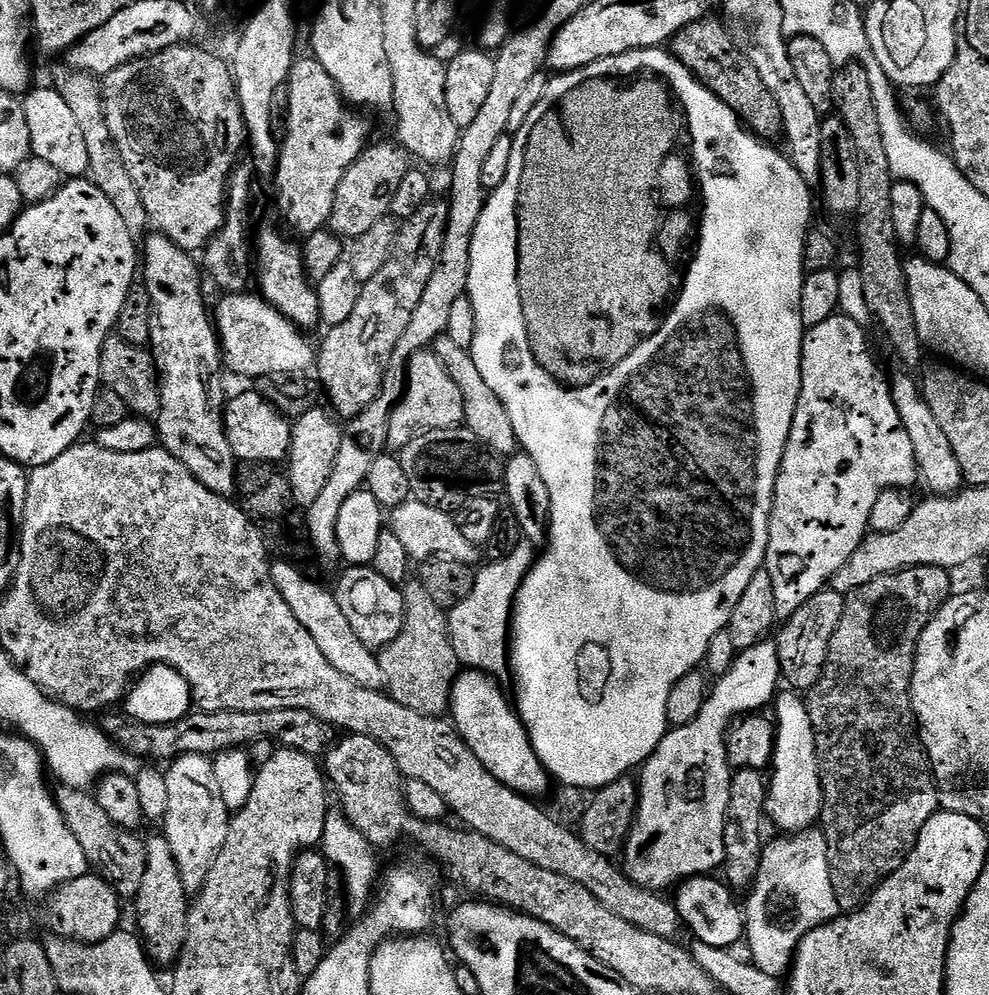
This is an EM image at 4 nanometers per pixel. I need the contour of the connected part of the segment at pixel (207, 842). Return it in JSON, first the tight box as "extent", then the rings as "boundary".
{"extent":[162,756,230,894],"boundary":[[[179,756],[166,768],[166,814],[162,821],[162,834],[166,842],[170,842],[170,854],[174,854],[174,862],[178,866],[178,874],[182,874],[182,886],[190,894],[198,893],[206,886],[206,878],[222,850],[226,846],[226,834],[230,823],[230,811],[222,800],[218,790],[217,779],[214,778],[214,764],[206,756]]]}

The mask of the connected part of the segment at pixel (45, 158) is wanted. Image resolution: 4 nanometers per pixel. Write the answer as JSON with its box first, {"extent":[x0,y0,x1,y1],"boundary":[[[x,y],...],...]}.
{"extent":[22,86,90,177],"boundary":[[[52,86],[31,92],[23,97],[22,103],[26,110],[26,123],[30,126],[32,156],[42,158],[42,162],[50,162],[50,166],[54,166],[61,177],[87,177],[90,154],[86,154],[86,138],[82,138],[82,130],[70,111],[70,106],[66,106],[66,98],[62,98],[62,94]]]}

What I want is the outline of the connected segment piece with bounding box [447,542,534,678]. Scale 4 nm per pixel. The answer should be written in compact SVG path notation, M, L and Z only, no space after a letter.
M527 542L513 544L511 552L493 559L493 564L476 572L470 594L447 613L452 649L465 669L476 669L495 678L509 675L512 614L518 590L534 563L532 552L533 545Z

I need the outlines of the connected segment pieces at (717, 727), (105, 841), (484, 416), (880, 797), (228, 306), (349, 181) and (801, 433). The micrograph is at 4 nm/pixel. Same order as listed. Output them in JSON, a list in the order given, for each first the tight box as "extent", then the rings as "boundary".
[{"extent":[622,638,782,890],"boundary":[[[765,638],[752,648],[745,648],[737,655],[736,660],[730,666],[730,670],[726,675],[719,677],[711,685],[708,699],[705,700],[702,710],[698,714],[698,718],[694,718],[694,722],[690,722],[681,728],[673,727],[662,738],[660,745],[654,750],[654,754],[649,760],[644,761],[638,772],[638,787],[640,790],[640,802],[636,807],[636,820],[632,823],[632,828],[628,831],[628,839],[622,849],[622,871],[624,875],[638,886],[650,888],[653,890],[668,890],[673,886],[679,885],[681,882],[691,880],[694,876],[706,876],[716,871],[723,865],[724,862],[724,823],[728,817],[728,807],[730,806],[730,786],[732,785],[733,769],[728,763],[728,755],[726,754],[726,746],[724,741],[728,735],[730,725],[737,718],[743,718],[749,714],[759,713],[764,710],[764,707],[773,703],[774,697],[777,695],[778,689],[781,687],[782,677],[780,675],[780,659],[778,658],[778,650],[775,643],[771,639]]]},{"extent":[54,787,146,898],"boundary":[[[57,787],[54,799],[60,806],[66,826],[78,838],[78,846],[86,854],[89,865],[97,873],[103,874],[121,898],[135,898],[140,893],[142,878],[146,878],[146,850],[144,840],[135,831],[123,829],[118,822],[110,819],[110,814],[102,810],[91,791],[78,788]]]},{"extent":[434,334,518,458],"boundary":[[[446,334],[434,341],[434,351],[436,357],[442,362],[442,366],[446,366],[450,378],[454,378],[454,386],[458,386],[458,390],[462,390],[466,427],[497,456],[507,458],[513,455],[517,451],[518,441],[514,434],[514,426],[510,422],[510,414],[498,398],[498,394],[494,394],[494,390],[490,390],[490,386],[486,386],[486,378],[482,378],[482,374],[478,374],[478,366],[474,366],[471,351],[457,346]]]},{"extent":[806,566,953,913],"boundary":[[[918,566],[907,568],[894,574],[886,574],[882,578],[874,578],[874,582],[866,582],[858,590],[847,593],[842,610],[842,622],[838,622],[838,630],[834,630],[834,638],[830,638],[830,650],[826,658],[826,666],[822,678],[807,689],[806,703],[812,729],[816,735],[816,757],[820,767],[820,789],[823,802],[820,804],[819,827],[822,829],[828,847],[830,881],[833,883],[834,898],[841,913],[855,912],[864,905],[885,876],[894,874],[914,850],[918,842],[918,834],[926,822],[940,808],[940,793],[936,790],[936,782],[932,779],[932,769],[928,762],[928,753],[920,742],[920,734],[916,723],[916,714],[912,710],[912,671],[916,665],[916,644],[932,621],[932,617],[940,611],[941,606],[953,595],[952,580],[949,569],[934,566]]]},{"extent":[214,294,318,378],"boundary":[[[228,294],[214,308],[214,327],[218,333],[222,360],[240,376],[284,378],[291,372],[304,372],[318,360],[314,348],[304,341],[305,333],[291,324],[267,300],[253,294]]]},{"extent":[327,143,410,238],"boundary":[[[399,143],[376,144],[365,148],[364,153],[344,171],[342,182],[334,198],[334,210],[327,227],[341,238],[355,238],[366,234],[374,222],[392,211],[392,189],[406,178],[410,170],[408,151]]]},{"extent":[764,314,918,614],"boundary":[[[837,314],[826,318],[818,326],[807,329],[804,334],[802,346],[802,386],[798,406],[794,414],[794,422],[790,426],[790,434],[786,442],[784,457],[780,463],[780,473],[776,479],[776,493],[772,499],[772,513],[768,519],[768,553],[764,556],[764,567],[768,569],[770,578],[774,581],[774,598],[776,599],[776,611],[780,614],[790,614],[798,610],[814,594],[825,591],[826,585],[831,581],[832,575],[858,550],[866,533],[869,531],[870,510],[874,510],[874,502],[878,502],[878,494],[889,490],[908,490],[912,483],[917,483],[918,473],[916,459],[914,458],[914,446],[910,446],[910,434],[902,426],[898,418],[898,410],[892,401],[892,390],[889,381],[884,380],[878,365],[872,361],[868,353],[868,340],[864,337],[865,325],[859,324],[845,314]]]}]

